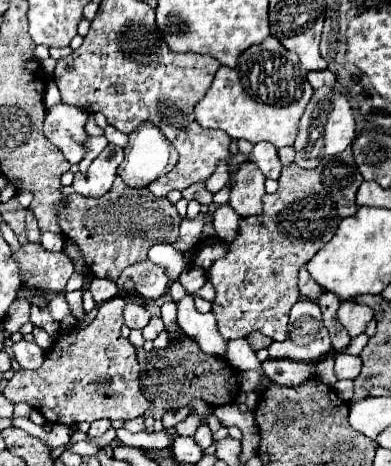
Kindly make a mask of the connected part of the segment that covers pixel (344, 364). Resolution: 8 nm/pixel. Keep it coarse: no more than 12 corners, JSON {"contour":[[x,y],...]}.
{"contour":[[336,354],[334,374],[338,380],[356,380],[362,360]]}

